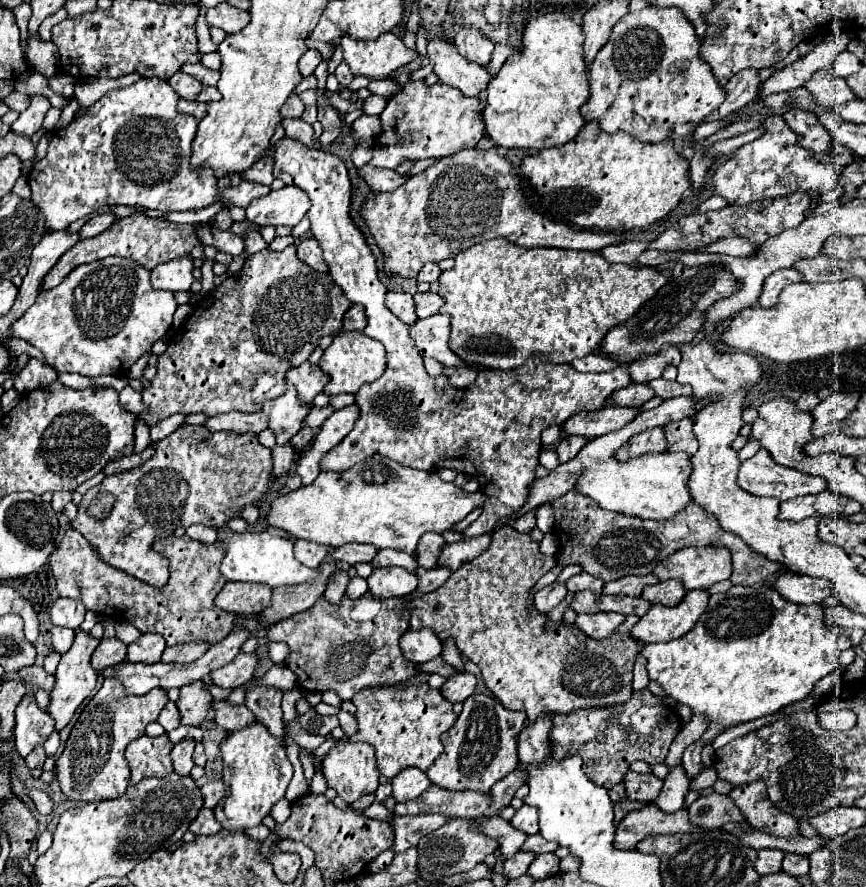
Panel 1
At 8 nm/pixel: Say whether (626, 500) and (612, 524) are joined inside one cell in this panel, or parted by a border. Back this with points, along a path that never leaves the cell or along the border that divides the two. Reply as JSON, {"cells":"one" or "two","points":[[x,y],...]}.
{"cells":"two","points":[[574,490],[578,491],[581,495],[594,499],[601,509],[653,521],[671,519],[672,516],[682,511],[686,504],[692,500]]}

